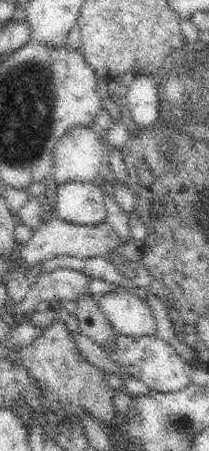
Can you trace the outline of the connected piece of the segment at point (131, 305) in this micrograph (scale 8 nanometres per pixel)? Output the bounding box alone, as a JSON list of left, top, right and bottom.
[97,286,154,337]

